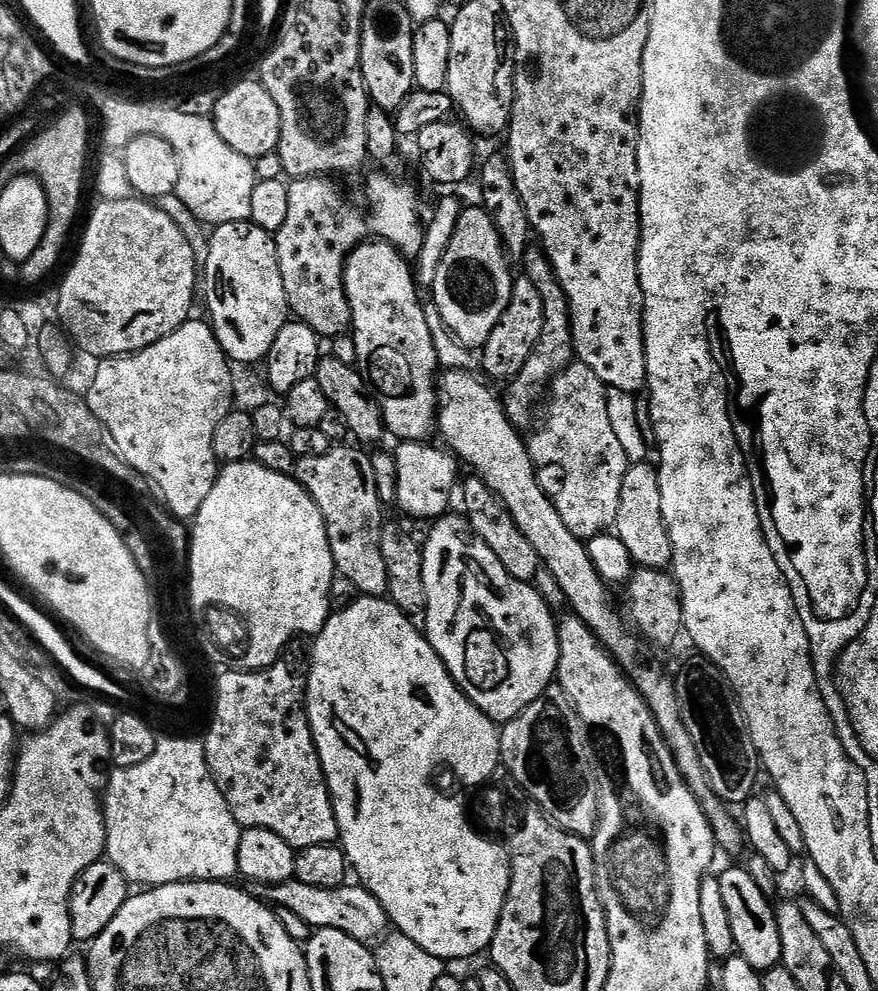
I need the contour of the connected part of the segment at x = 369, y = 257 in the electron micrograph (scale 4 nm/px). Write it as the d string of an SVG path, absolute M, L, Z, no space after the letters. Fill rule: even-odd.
M365 242L352 249L344 261L344 289L352 311L351 331L357 346L359 371L366 374L371 391L384 415L384 427L400 442L424 442L437 427L436 389L438 365L430 326L426 326L424 304L420 300L414 268L395 248L383 242Z

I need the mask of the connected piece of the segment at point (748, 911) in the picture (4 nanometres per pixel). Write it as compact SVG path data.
M742 866L728 868L718 876L722 886L722 899L726 901L726 914L730 914L730 930L734 930L736 952L754 970L765 974L782 961L782 938L778 934L776 909L773 901L754 883L754 878Z

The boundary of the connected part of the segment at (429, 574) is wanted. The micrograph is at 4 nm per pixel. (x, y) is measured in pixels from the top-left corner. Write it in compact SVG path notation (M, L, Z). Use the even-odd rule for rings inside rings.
M445 514L431 525L432 533L428 536L428 541L423 541L424 565L422 566L422 574L426 582L426 606L422 613L423 631L428 637L430 646L442 658L442 662L448 668L448 672L454 678L456 685L461 688L470 699L473 700L483 712L494 722L507 722L512 720L518 714L522 714L522 710L526 710L540 696L548 691L553 683L556 667L560 665L560 633L558 631L558 620L552 609L549 608L546 601L543 600L542 594L536 588L534 583L519 581L518 578L512 577L502 566L502 562L498 560L498 556L490 550L490 546L486 542L482 542L482 538L476 536L476 532L463 515Z

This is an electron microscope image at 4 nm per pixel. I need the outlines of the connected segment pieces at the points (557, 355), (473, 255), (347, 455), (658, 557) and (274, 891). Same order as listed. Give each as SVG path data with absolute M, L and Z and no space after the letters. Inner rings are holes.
M532 246L524 253L522 257L523 275L534 282L538 288L538 294L542 294L542 336L538 338L538 344L534 346L534 354L526 358L526 366L516 375L515 380L507 385L508 393L502 396L504 412L508 416L509 422L517 430L524 430L524 427L532 420L532 411L536 408L536 399L540 395L545 395L546 389L552 381L574 360L572 350L572 319L568 309L568 299L562 290L554 274L547 256L539 247Z
M465 207L458 218L457 228L449 245L446 246L445 256L438 266L437 278L430 289L431 303L438 306L438 314L442 314L442 322L456 335L456 341L469 350L483 349L486 338L498 326L498 318L502 318L502 310L506 310L506 302L510 302L514 272L508 269L509 257L504 254L504 247L500 242L500 235L494 222L484 211L483 207Z
M334 446L319 458L302 458L294 464L294 475L314 498L326 522L326 534L334 558L334 566L341 577L345 576L360 596L387 597L388 579L386 561L380 549L380 511L378 486L374 486L374 466L367 451Z
M645 462L628 467L622 481L614 534L630 550L633 565L640 568L671 569L672 543L662 518L662 490L660 473L651 463Z
M295 878L281 884L252 884L250 891L253 896L263 897L269 905L291 910L295 916L302 918L312 929L329 928L330 930L342 930L342 934L350 934L358 942L369 946L375 945L381 938L389 935L390 921L386 910L363 886L348 888L319 888L318 886L306 886L306 882Z

